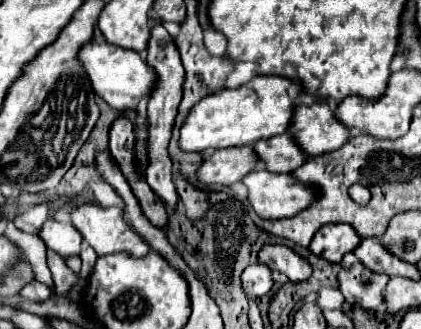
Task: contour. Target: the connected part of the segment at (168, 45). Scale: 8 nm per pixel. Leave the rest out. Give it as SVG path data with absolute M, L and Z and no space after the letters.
M162 24L152 28L152 36L150 36L150 44L148 44L148 58L146 60L150 62L150 66L158 74L158 88L154 90L154 94L148 100L148 120L146 120L148 166L146 166L146 182L158 194L158 198L162 198L166 204L176 208L178 194L176 194L174 182L172 182L172 160L168 156L168 142L172 138L172 126L174 126L174 118L178 114L178 104L182 100L184 70L182 70L178 48L174 46L174 38L166 32L166 28Z

